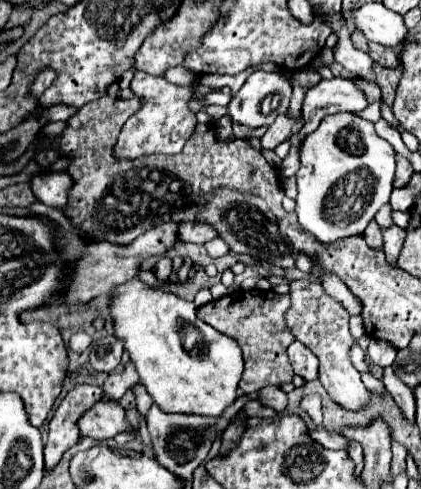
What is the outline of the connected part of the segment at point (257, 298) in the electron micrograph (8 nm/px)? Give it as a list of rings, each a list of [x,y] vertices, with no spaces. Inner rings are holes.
[[[239,289],[233,295],[225,295],[197,309],[197,317],[201,321],[205,321],[207,325],[211,325],[213,329],[217,329],[227,337],[233,337],[241,347],[245,359],[245,371],[239,383],[241,391],[251,393],[267,385],[279,385],[293,379],[295,373],[287,357],[287,347],[295,341],[285,321],[285,313],[289,307],[291,307],[289,295],[279,295],[275,291],[259,291],[259,289],[251,291]]]

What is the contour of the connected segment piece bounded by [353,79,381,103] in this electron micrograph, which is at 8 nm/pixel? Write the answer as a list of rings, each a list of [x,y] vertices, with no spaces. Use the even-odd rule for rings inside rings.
[[[353,79],[353,81],[355,81],[355,85],[367,95],[367,101],[369,101],[369,103],[375,103],[375,101],[381,99],[381,89],[379,89],[379,85],[367,83],[367,81],[363,81],[363,79]]]

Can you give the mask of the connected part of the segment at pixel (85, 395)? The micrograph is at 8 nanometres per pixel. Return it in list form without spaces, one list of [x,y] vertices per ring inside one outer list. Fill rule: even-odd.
[[[77,385],[67,393],[63,403],[55,409],[53,419],[49,421],[49,439],[45,445],[45,473],[53,471],[61,461],[63,453],[77,443],[79,429],[77,419],[87,407],[103,399],[103,387]]]

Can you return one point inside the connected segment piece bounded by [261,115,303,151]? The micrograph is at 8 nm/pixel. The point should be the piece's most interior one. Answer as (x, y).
(283, 128)

